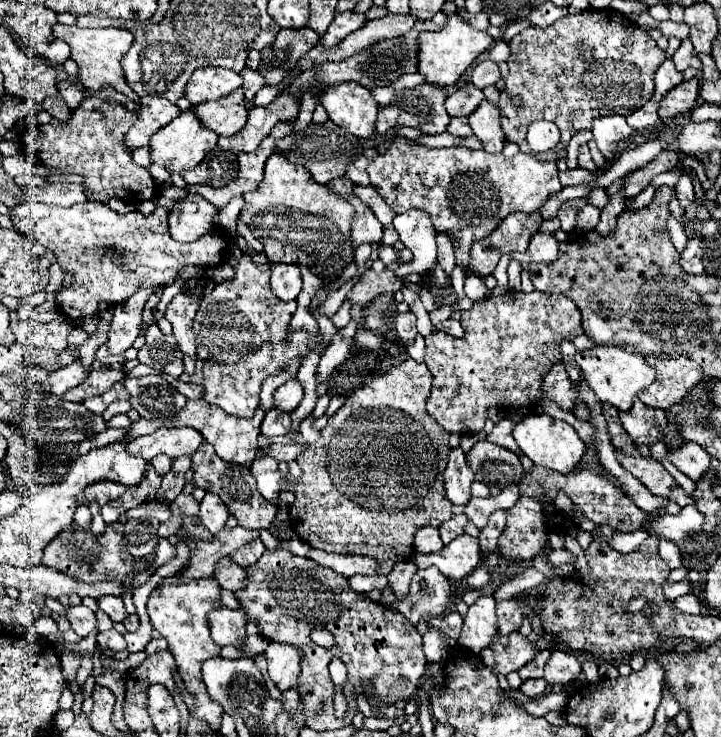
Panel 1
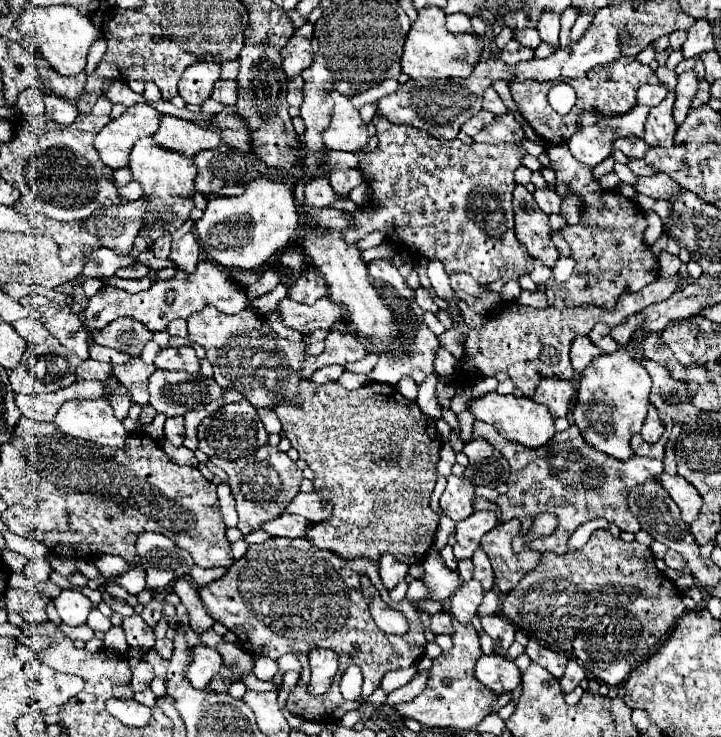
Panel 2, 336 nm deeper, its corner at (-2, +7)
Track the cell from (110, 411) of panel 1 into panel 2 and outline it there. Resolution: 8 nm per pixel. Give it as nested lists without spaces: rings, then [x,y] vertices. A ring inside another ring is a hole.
[[[112,396],[112,398],[108,398],[108,400],[110,400],[110,404],[112,404],[112,408],[114,408],[114,416],[116,416],[118,420],[122,420],[122,418],[128,416],[128,408],[132,406],[132,402],[130,402],[128,396]]]

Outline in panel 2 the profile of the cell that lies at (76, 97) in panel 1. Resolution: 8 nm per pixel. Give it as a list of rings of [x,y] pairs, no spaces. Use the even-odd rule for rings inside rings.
[[[46,94],[44,96],[44,104],[46,104],[46,114],[60,122],[60,124],[72,124],[78,116],[78,108],[72,100],[64,98],[64,96],[56,96],[56,94]]]

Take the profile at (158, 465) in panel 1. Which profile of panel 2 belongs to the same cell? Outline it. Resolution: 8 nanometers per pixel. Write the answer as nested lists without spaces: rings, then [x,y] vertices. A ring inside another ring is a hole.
[[[172,416],[164,424],[164,438],[172,446],[182,446],[184,444],[184,418],[182,416]]]

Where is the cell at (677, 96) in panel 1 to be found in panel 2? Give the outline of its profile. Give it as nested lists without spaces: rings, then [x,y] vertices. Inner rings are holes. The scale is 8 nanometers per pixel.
[[[684,72],[678,76],[676,84],[676,102],[674,102],[674,120],[682,124],[690,112],[690,104],[698,92],[698,76],[696,72]]]

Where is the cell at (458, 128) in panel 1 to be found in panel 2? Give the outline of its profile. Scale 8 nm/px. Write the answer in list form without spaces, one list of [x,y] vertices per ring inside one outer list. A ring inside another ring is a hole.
[[[480,110],[476,116],[472,116],[472,118],[462,126],[462,132],[466,132],[468,136],[474,136],[480,128],[484,128],[486,124],[490,124],[492,118],[494,118],[492,112],[488,112],[488,110]]]

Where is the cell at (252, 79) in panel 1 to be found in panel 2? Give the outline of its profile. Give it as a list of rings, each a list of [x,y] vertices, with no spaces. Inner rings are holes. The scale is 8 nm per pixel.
[[[218,80],[214,84],[212,98],[222,104],[236,104],[238,100],[238,82],[236,80]]]

